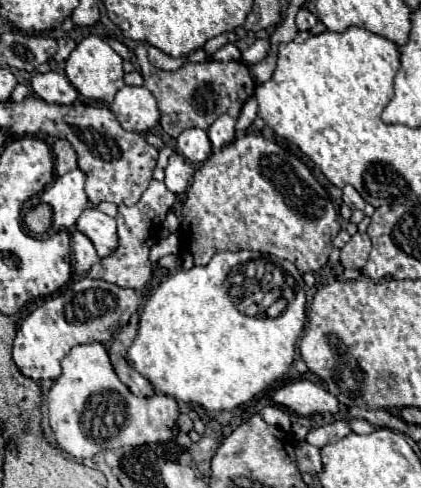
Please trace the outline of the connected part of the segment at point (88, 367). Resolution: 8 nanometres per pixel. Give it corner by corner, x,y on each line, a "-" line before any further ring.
101,343
75,345
61,361
61,367
63,373
47,395
47,413
57,445
75,459
91,459
103,449
165,443
177,437
179,403
163,393
147,399
133,397
117,379
107,349

